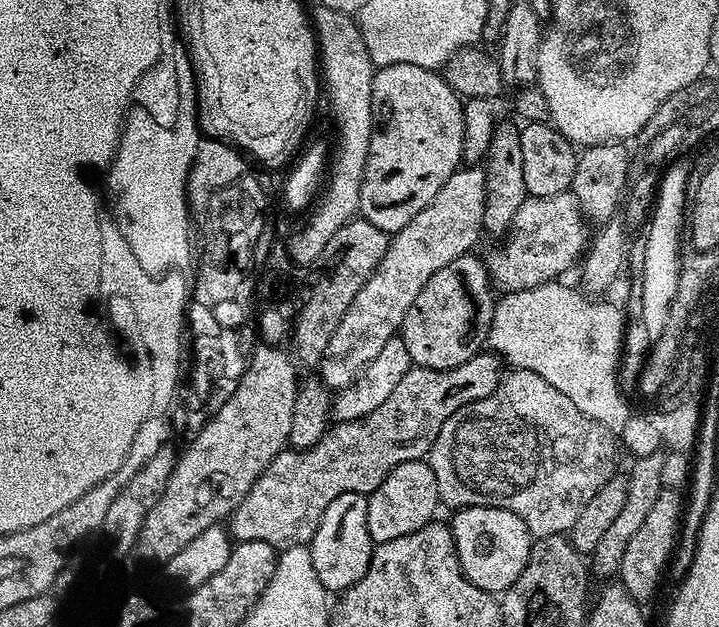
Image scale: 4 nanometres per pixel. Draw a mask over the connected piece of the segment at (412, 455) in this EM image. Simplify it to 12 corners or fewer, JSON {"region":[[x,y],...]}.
{"region":[[502,361],[413,366],[390,398],[285,450],[230,517],[236,542],[311,545],[326,506],[427,457]]}

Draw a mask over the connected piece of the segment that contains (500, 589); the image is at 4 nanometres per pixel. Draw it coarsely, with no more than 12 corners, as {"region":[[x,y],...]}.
{"region":[[494,506],[450,520],[456,557],[474,586],[503,594],[534,537]]}

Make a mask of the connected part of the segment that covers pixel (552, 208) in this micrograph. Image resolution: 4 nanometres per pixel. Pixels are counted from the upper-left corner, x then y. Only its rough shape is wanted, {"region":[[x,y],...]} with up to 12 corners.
{"region":[[571,190],[529,196],[486,256],[507,293],[563,277],[590,232]]}

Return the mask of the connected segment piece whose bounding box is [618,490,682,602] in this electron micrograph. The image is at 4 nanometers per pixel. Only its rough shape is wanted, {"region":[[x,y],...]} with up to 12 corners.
{"region":[[665,490],[622,554],[619,583],[637,602],[656,592],[682,525]]}

